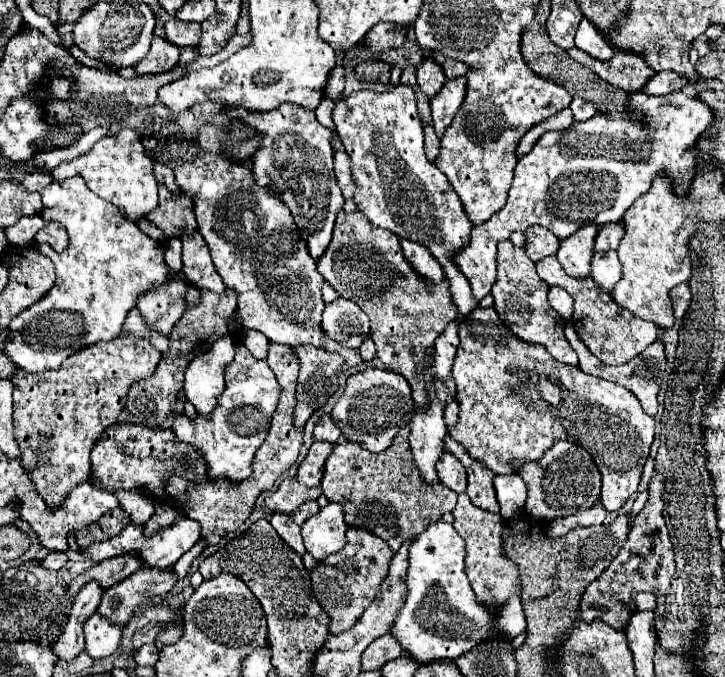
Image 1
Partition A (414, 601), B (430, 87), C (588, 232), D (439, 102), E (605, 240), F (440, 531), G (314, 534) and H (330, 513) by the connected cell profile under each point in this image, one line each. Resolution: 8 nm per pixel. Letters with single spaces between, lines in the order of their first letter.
A F
B
C
D
E
G H

